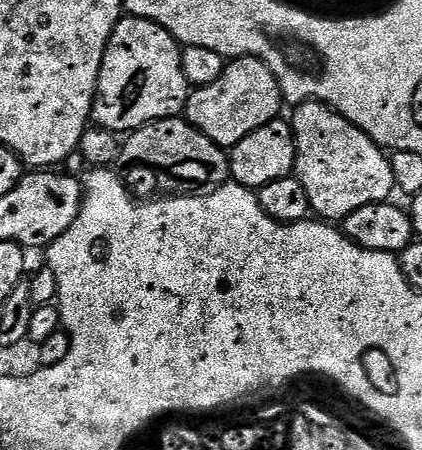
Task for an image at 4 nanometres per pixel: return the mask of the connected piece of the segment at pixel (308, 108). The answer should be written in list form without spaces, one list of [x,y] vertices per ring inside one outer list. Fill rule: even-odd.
[[[312,101],[300,103],[294,108],[295,116],[290,116],[291,131],[295,134],[295,178],[305,185],[309,193],[312,212],[323,221],[342,221],[353,209],[361,205],[386,203],[396,190],[395,178],[388,152],[374,143],[360,127],[354,127],[338,111],[331,110],[326,103]]]

